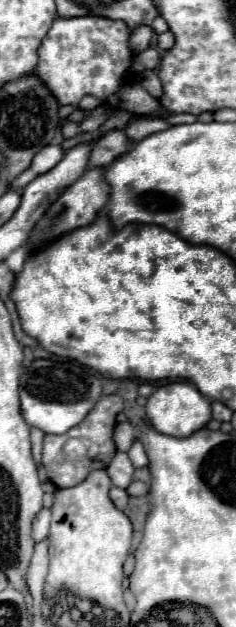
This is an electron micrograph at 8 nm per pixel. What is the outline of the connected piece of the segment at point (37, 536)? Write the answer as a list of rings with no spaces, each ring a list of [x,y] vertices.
[[[41,509],[37,513],[37,517],[33,519],[33,541],[39,543],[47,537],[47,531],[49,531],[49,521],[51,521],[51,511],[49,509]]]

